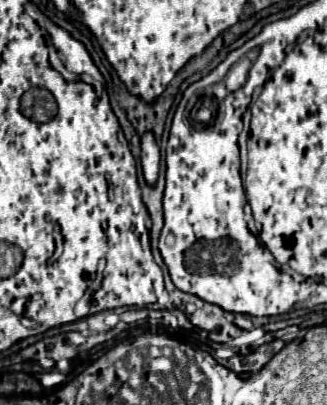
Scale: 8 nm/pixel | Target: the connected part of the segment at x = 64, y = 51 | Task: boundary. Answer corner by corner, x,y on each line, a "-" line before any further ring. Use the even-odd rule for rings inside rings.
47,28
49,34
51,34
51,42
59,54
59,60
65,64
65,68
69,72
75,72
75,74
91,74
91,76
97,76
101,74
97,70
97,66
93,64
89,52
85,50
85,46
81,42
77,42
69,32
61,30
61,28

